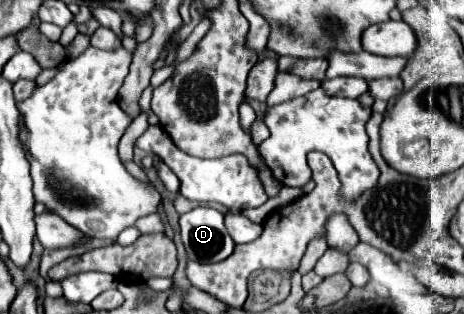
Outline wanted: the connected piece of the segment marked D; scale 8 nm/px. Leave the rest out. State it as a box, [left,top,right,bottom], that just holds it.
[179,206,235,262]

